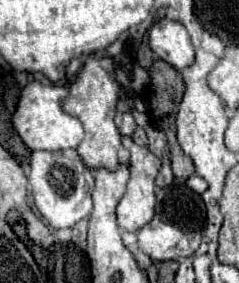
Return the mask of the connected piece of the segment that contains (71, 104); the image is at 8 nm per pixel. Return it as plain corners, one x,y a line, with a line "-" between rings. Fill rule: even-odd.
89,56
85,60
85,66
81,68
81,72
77,74
77,78
71,84
67,84
67,88
69,88
69,98
65,100
63,110
69,116
75,116
77,120
81,120
81,124
85,128
85,138
77,146
77,154
83,158
83,162
91,170
97,170
97,168
115,170
119,166
117,152
121,148
121,138
119,138
119,130
113,124
115,104
119,98
119,84
115,80
113,60
107,56
103,56
103,58

